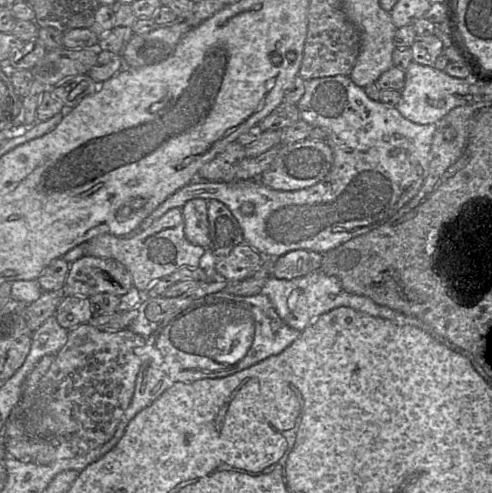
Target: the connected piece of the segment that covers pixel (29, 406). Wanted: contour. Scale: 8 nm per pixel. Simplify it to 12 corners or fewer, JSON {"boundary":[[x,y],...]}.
{"boundary":[[81,324],[31,396],[33,463],[108,442],[146,338]]}

